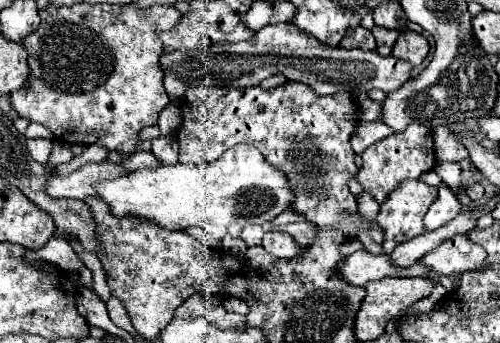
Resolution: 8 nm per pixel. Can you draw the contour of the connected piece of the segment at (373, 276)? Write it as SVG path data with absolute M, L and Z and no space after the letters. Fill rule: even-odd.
M357 251L345 259L341 265L341 275L351 285L365 285L369 281L379 281L383 277L427 277L429 267L425 263L413 263L411 267L399 267L391 263L389 255L371 255L367 251Z

